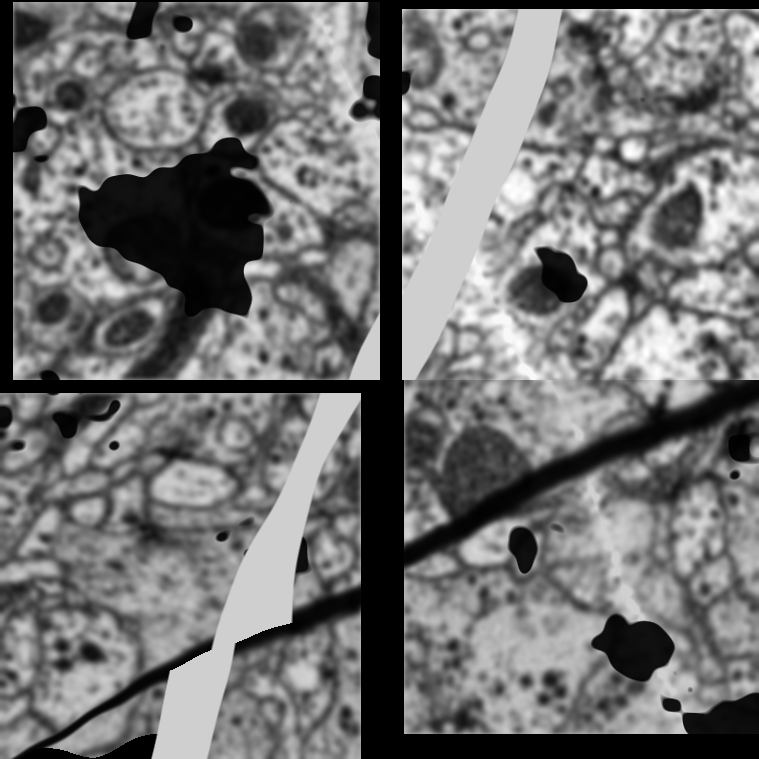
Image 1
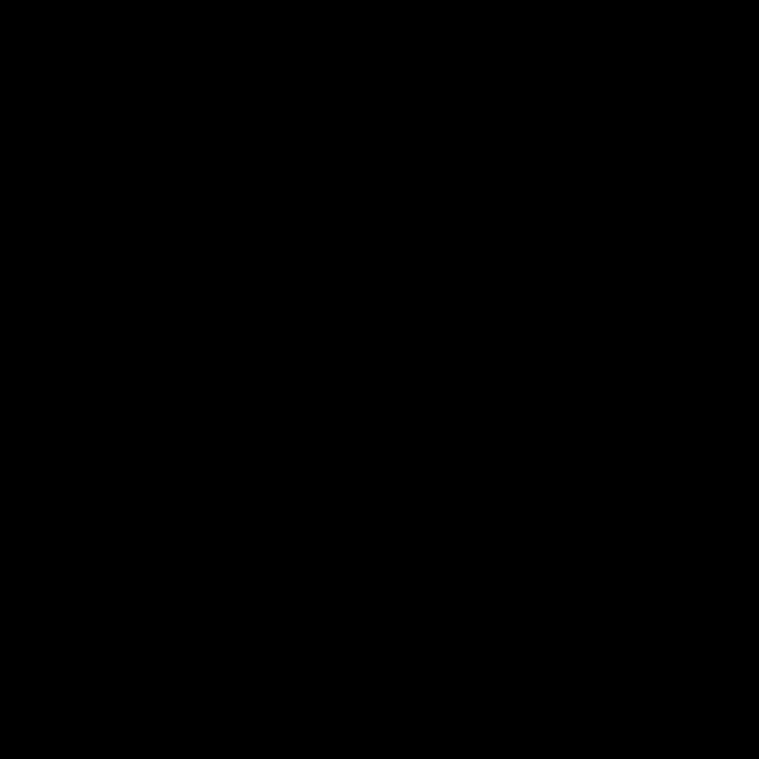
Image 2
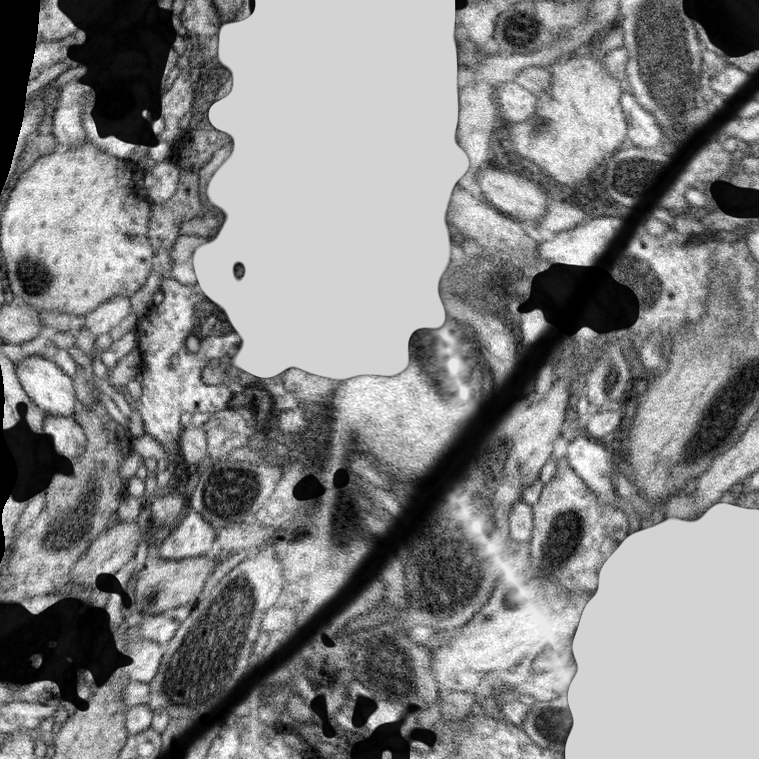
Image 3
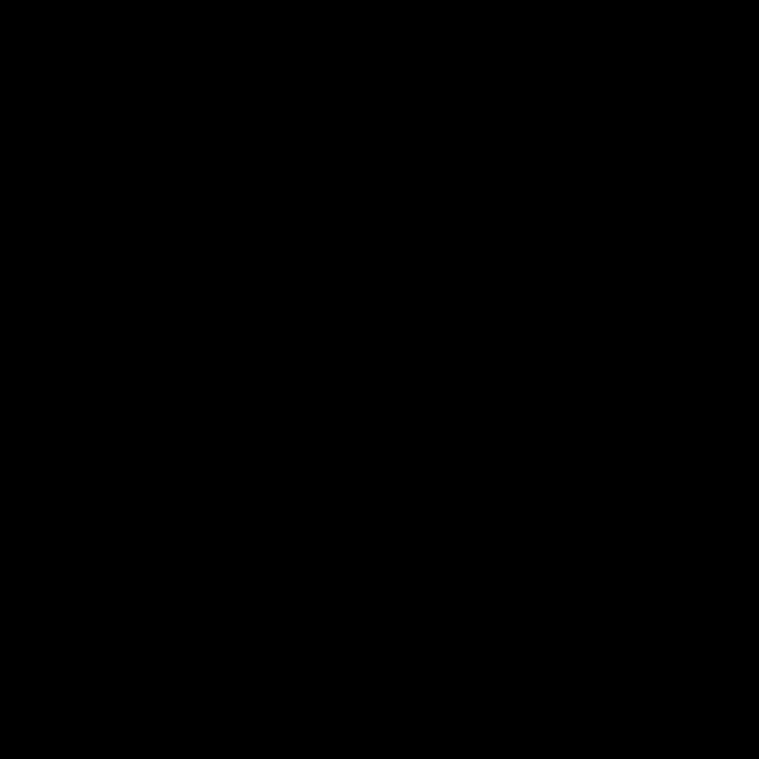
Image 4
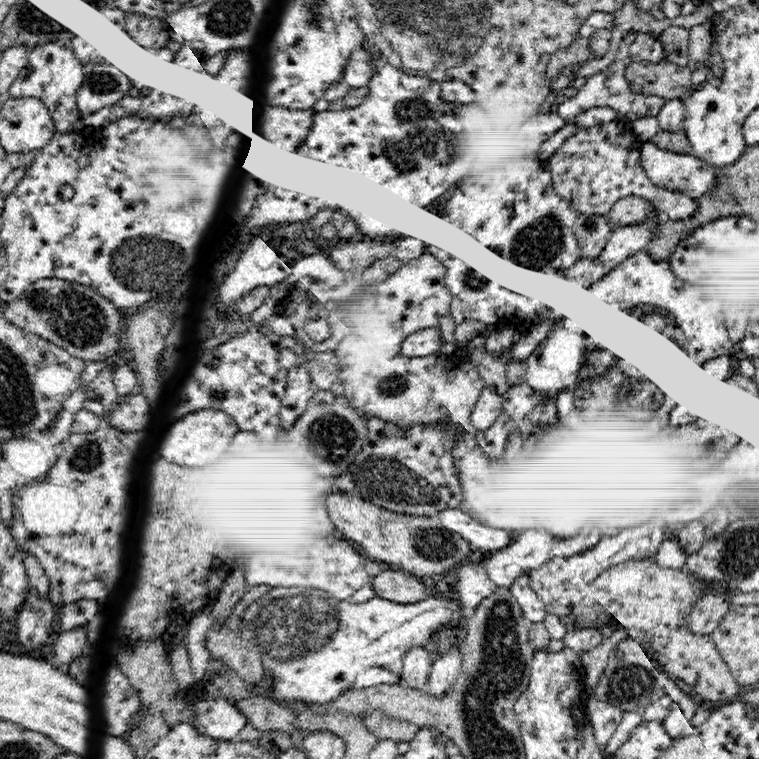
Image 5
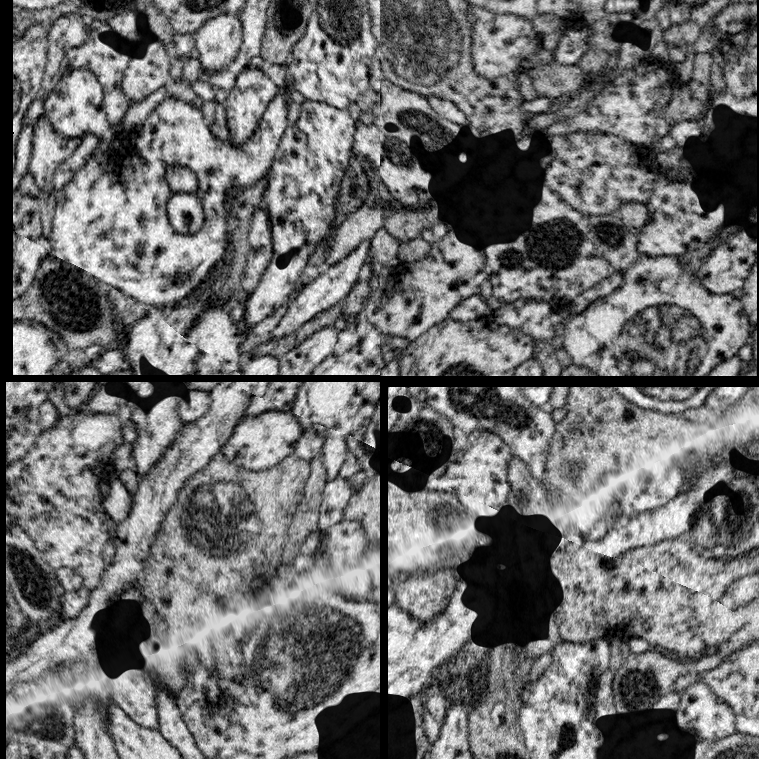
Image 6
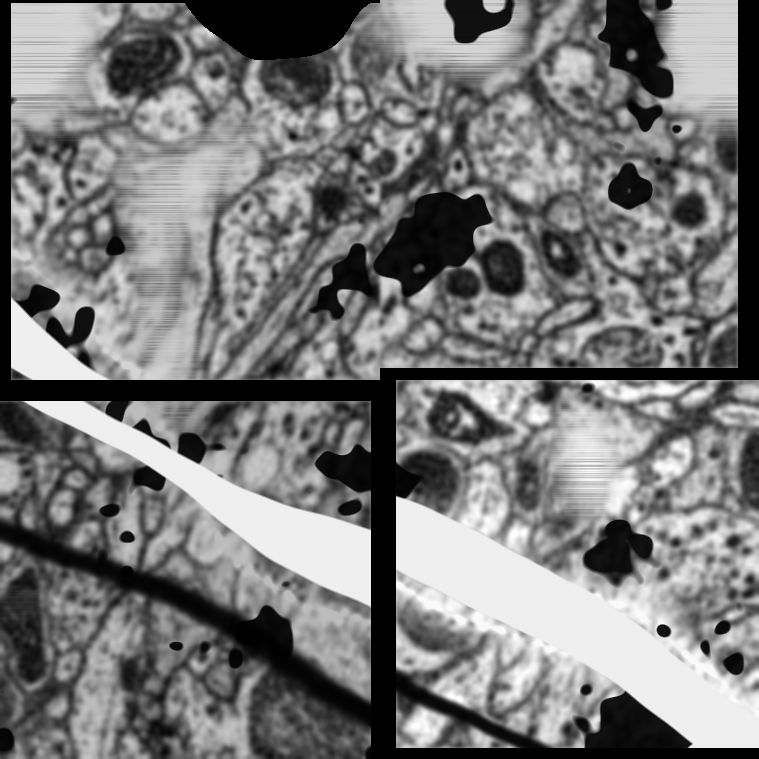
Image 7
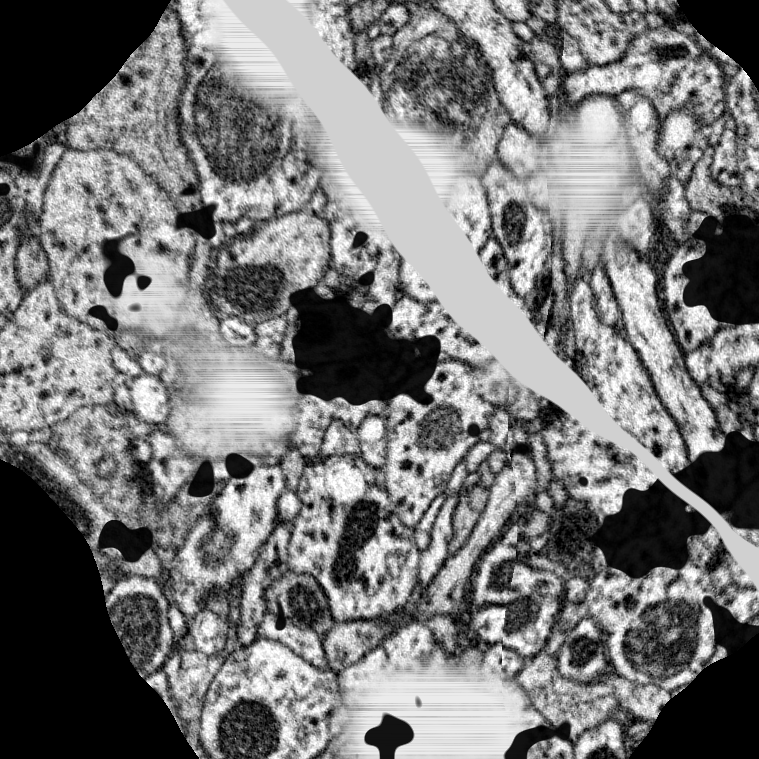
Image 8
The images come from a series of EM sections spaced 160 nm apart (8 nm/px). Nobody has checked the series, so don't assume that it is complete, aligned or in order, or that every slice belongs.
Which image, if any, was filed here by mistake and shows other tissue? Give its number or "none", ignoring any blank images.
3

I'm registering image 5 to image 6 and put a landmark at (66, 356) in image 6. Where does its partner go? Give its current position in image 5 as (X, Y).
(81, 368)

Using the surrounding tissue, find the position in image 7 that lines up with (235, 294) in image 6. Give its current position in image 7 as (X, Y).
(192, 348)

